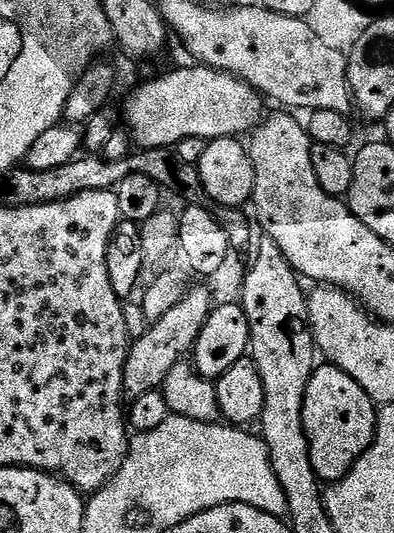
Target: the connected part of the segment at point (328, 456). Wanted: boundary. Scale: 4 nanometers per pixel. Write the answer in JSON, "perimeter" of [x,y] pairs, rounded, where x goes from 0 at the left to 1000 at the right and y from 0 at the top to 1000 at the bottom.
{"perimeter":[[[830,679],[815,681],[792,698],[787,717],[777,724],[777,747],[766,762],[766,792],[782,816],[787,837],[787,867],[802,884],[802,895],[817,904],[858,904],[904,871],[909,859],[931,848],[954,818],[957,760],[947,758],[929,732],[868,692]]]}

